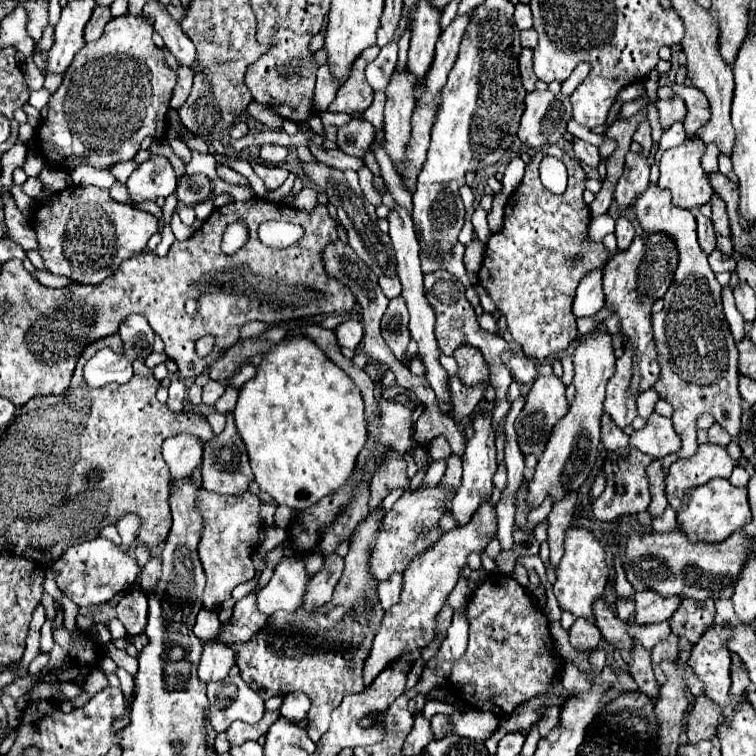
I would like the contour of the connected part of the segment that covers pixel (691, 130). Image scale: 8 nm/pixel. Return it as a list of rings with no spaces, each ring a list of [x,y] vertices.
[[[666,73],[659,77],[659,86],[669,86],[676,95],[680,95],[688,107],[688,115],[684,119],[684,129],[688,135],[694,135],[708,119],[710,119],[710,107],[706,95],[696,87],[684,87],[684,85],[672,85]]]

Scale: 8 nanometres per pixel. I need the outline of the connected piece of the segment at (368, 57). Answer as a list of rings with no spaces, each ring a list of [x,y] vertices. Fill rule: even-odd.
[[[372,45],[354,61],[354,67],[350,67],[350,75],[346,83],[338,89],[336,99],[330,103],[330,111],[336,113],[364,113],[372,105],[372,91],[366,83],[364,69],[366,65],[378,57],[378,47]]]

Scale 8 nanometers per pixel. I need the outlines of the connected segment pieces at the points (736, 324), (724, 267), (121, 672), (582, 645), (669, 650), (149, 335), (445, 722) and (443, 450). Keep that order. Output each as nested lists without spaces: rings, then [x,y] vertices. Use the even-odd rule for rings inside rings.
[[[724,287],[722,289],[722,303],[724,303],[724,313],[726,313],[726,321],[730,325],[730,331],[732,331],[732,337],[736,343],[740,343],[744,339],[744,327],[746,327],[746,321],[742,319],[742,315],[738,313],[736,305],[734,305],[734,297],[732,297],[732,289],[730,287]]]
[[[714,249],[714,251],[708,255],[708,261],[710,261],[710,267],[712,267],[714,273],[734,271],[734,269],[736,269],[736,255],[734,255],[734,257],[726,257],[726,255],[722,255],[718,249]]]
[[[118,668],[116,672],[121,684],[121,689],[124,694],[125,701],[131,703],[134,690],[134,677],[130,675],[125,669]]]
[[[576,619],[570,627],[570,643],[576,649],[596,649],[600,643],[600,631],[594,623],[586,623],[586,619]]]
[[[670,635],[668,639],[660,641],[654,649],[652,649],[652,665],[654,665],[654,675],[658,679],[658,683],[662,685],[666,681],[662,669],[660,669],[660,661],[664,657],[670,657],[670,659],[676,659],[678,657],[678,637],[676,635]]]
[[[130,315],[118,329],[124,341],[124,357],[130,361],[136,357],[148,357],[152,353],[154,331],[142,315]]]
[[[438,713],[438,715],[432,717],[432,733],[434,733],[434,739],[444,739],[452,731],[454,731],[454,725],[450,723],[450,715]]]
[[[444,435],[436,437],[436,439],[432,441],[432,445],[430,445],[430,457],[432,457],[432,459],[446,459],[446,457],[450,457],[450,455],[452,455],[452,449],[450,449],[448,439],[446,439]]]

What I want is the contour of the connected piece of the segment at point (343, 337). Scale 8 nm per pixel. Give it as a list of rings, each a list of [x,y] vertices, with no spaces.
[[[350,319],[346,323],[340,323],[336,329],[334,329],[336,337],[338,337],[338,345],[342,347],[348,347],[348,349],[356,349],[364,337],[364,331],[362,331],[362,325],[360,321],[356,319]]]

